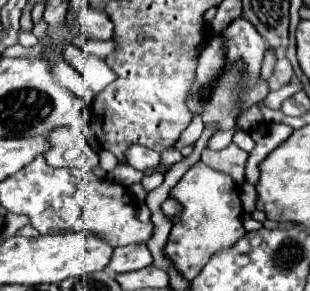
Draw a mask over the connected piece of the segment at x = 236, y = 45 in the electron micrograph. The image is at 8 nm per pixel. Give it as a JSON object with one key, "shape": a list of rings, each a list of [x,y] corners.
{"shape":[[[237,18],[235,22],[231,22],[227,26],[227,30],[223,30],[223,36],[225,36],[225,42],[227,42],[227,60],[229,60],[229,64],[225,66],[221,76],[225,76],[225,72],[233,66],[235,60],[243,58],[247,62],[247,70],[249,70],[247,78],[255,82],[259,78],[263,52],[265,52],[263,36],[259,36],[255,26],[245,18]]]}

